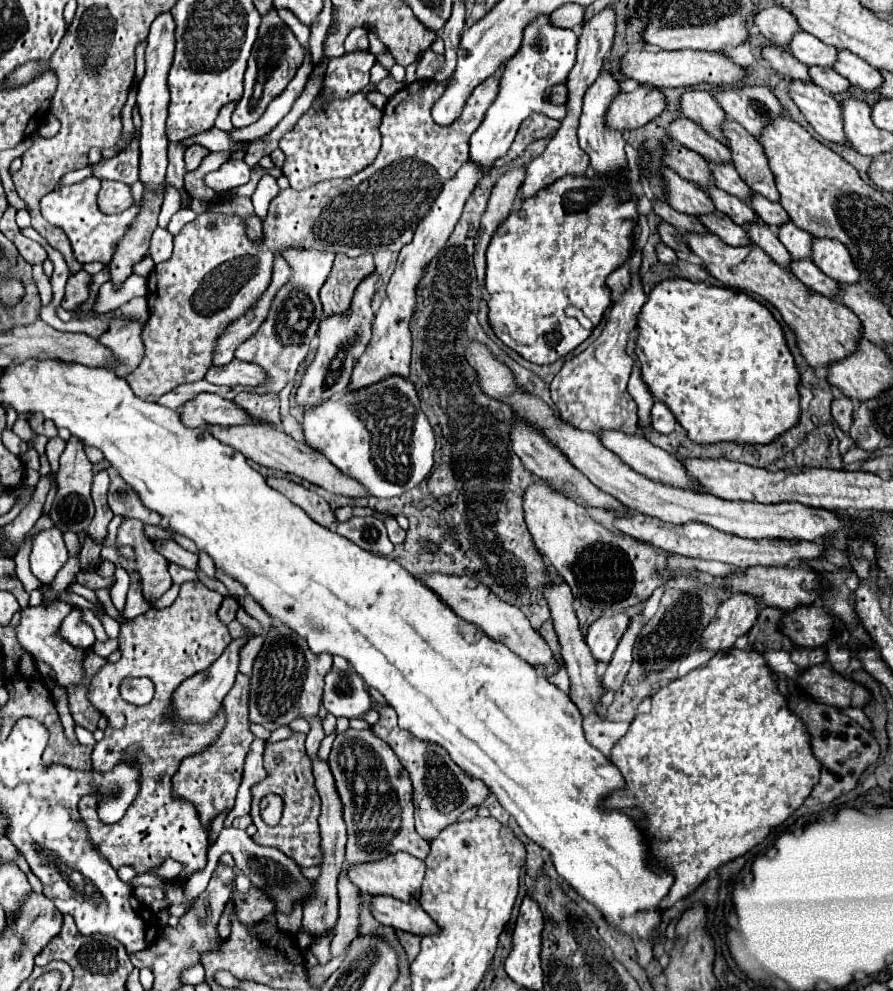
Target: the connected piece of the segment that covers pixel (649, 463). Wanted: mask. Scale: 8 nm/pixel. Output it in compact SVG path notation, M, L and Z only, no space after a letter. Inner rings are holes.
M600 431L598 433L598 439L600 443L610 449L614 455L618 455L626 465L630 465L632 469L636 469L638 473L642 473L644 477L652 479L652 481L658 481L658 483L666 483L666 485L674 485L674 487L682 487L686 491L696 491L696 483L694 479L684 471L682 463L672 457L670 453L666 453L664 449L660 447L654 447L650 441L646 441L642 435L626 435L622 431Z

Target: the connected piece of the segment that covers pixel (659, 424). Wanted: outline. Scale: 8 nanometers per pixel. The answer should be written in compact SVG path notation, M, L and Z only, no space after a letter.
M654 401L652 413L650 413L650 425L658 433L672 433L674 425L676 425L676 419L674 419L674 415L670 413L670 409L664 403Z

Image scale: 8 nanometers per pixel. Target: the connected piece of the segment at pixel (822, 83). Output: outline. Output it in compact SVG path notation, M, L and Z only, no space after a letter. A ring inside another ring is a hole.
M812 65L812 67L808 67L808 73L810 73L810 81L814 85L818 85L830 93L844 93L850 87L850 83L842 75L838 75L834 69Z

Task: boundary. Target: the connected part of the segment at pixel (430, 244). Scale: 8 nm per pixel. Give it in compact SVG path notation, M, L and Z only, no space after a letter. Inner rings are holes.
M468 161L468 165L458 169L458 173L450 181L444 181L442 191L434 199L434 205L430 205L430 213L426 213L426 217L418 223L414 239L400 251L396 271L394 271L390 283L386 285L384 299L380 301L380 307L378 307L376 317L374 317L372 339L366 345L366 351L362 353L362 357L358 359L358 365L354 365L348 391L358 391L366 385L374 385L374 383L382 381L382 377L390 377L390 375L408 377L410 351L412 351L412 339L410 339L408 323L410 323L410 317L412 317L412 311L414 311L414 305L416 305L414 299L416 299L418 283L424 275L426 265L446 245L448 237L452 235L452 231L454 231L454 227L456 227L456 223L462 215L462 207L464 207L466 199L470 197L472 189L476 187L476 183L484 175L486 173L482 173L482 169L478 169L474 165L474 161Z

